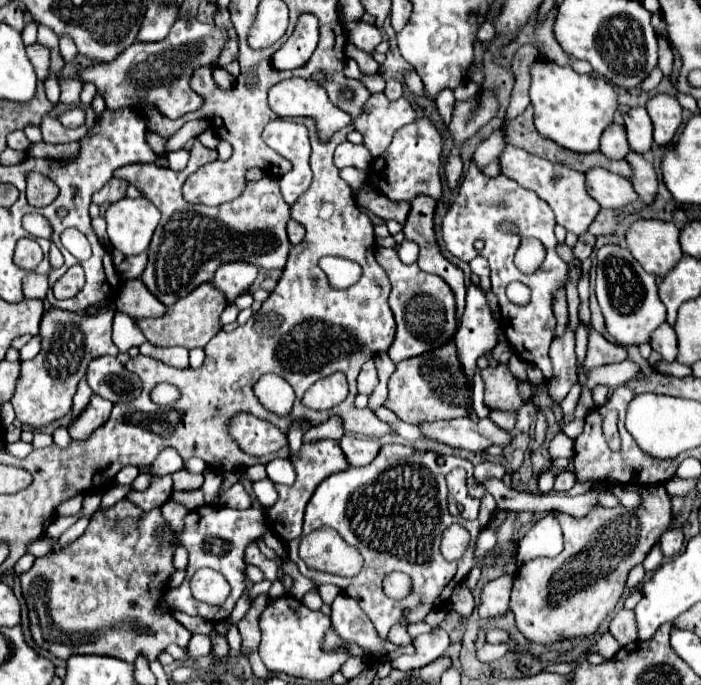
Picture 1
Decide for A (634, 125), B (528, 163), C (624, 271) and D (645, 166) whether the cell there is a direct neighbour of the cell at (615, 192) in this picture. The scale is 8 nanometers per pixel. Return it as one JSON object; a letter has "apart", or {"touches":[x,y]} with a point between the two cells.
{"A":"apart","B":{"touches":[588,192]},"C":"apart","D":{"touches":[633,188]}}

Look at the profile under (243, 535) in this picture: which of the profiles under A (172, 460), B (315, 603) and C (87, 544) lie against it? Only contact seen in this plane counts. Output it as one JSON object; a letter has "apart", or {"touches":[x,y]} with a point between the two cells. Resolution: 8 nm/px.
{"A":"apart","B":"apart","C":{"touches":[172,537]}}

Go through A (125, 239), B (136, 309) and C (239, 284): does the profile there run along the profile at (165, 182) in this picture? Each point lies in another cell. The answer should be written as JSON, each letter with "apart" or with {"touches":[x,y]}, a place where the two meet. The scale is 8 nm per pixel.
{"A":{"touches":[159,219]},"B":{"touches":[152,293]},"C":{"touches":[235,261]}}

